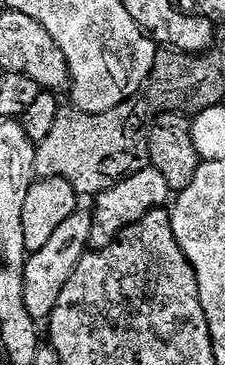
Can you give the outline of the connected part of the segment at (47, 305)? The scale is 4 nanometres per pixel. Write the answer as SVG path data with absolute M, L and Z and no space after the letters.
M77 208L64 223L50 236L50 241L38 252L28 255L28 263L24 265L24 295L26 296L26 312L34 316L38 324L47 323L54 308L58 304L58 296L62 296L62 288L66 288L66 280L74 276L74 268L89 253L90 228L92 215L87 209Z

